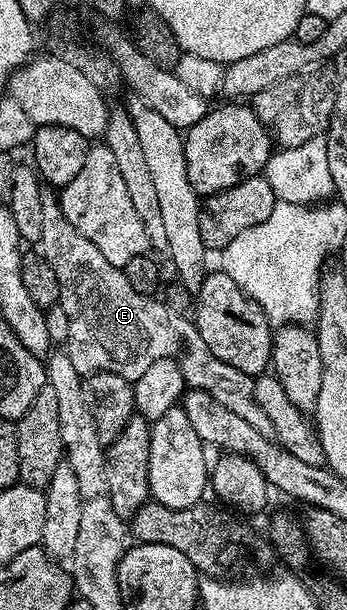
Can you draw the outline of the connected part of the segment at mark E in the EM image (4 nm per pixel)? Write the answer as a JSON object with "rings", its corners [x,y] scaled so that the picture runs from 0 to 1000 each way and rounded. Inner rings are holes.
{"rings":[[[130,311],[118,318],[118,390],[107,397],[110,411],[153,436],[153,449],[164,449],[170,464],[170,498],[184,505],[199,521],[199,551],[187,562],[187,575],[199,593],[210,593],[210,602],[222,605],[236,618],[265,616],[271,610],[311,610],[337,613],[363,623],[389,625],[441,600],[441,593],[467,590],[507,590],[522,600],[527,628],[542,638],[565,636],[637,659],[648,672],[671,672],[671,679],[686,679],[692,685],[706,685],[729,705],[752,711],[781,715],[787,703],[764,672],[741,666],[735,657],[735,623],[706,615],[683,600],[660,600],[660,593],[637,593],[625,580],[591,567],[591,554],[562,539],[559,530],[527,518],[513,518],[504,511],[490,511],[458,489],[438,489],[418,482],[395,482],[383,469],[372,469],[372,456],[360,456],[352,439],[326,436],[256,390],[233,385],[219,374],[187,357],[170,341],[170,330],[161,316]]]}

